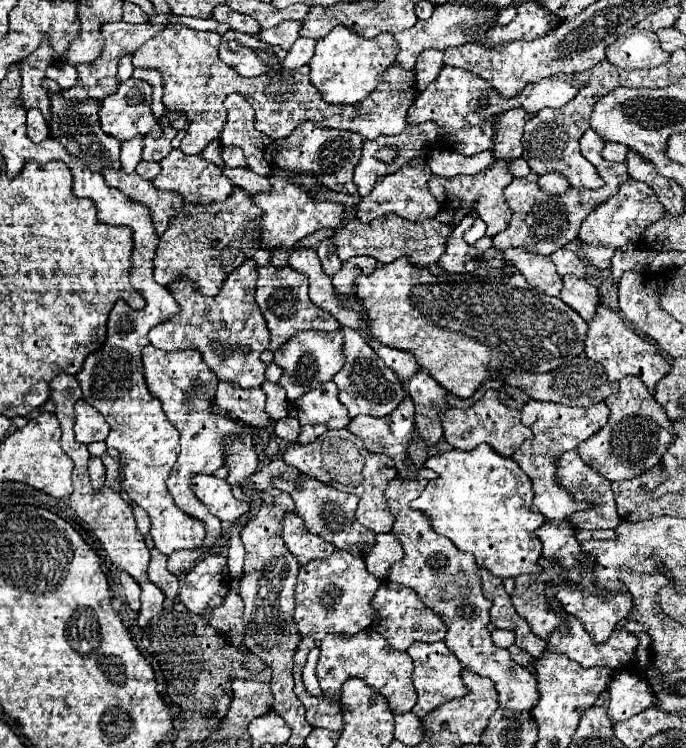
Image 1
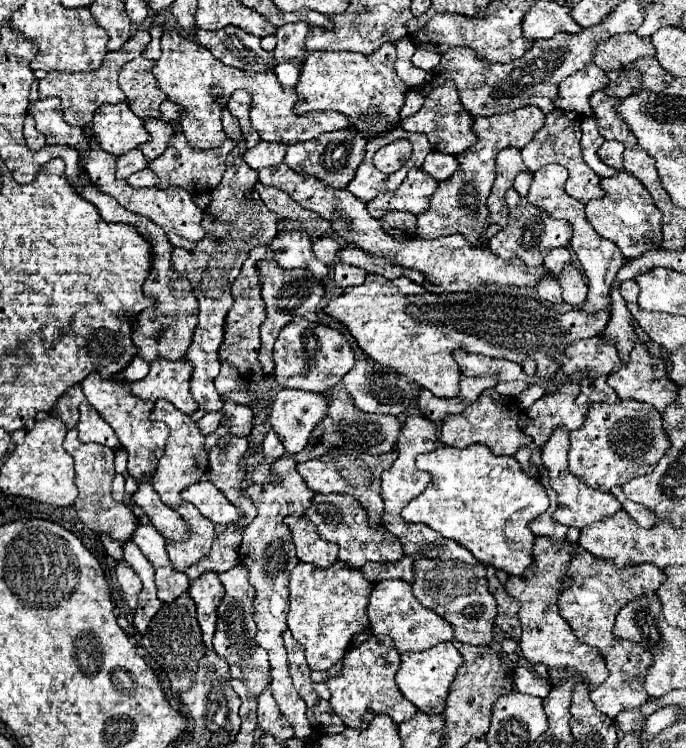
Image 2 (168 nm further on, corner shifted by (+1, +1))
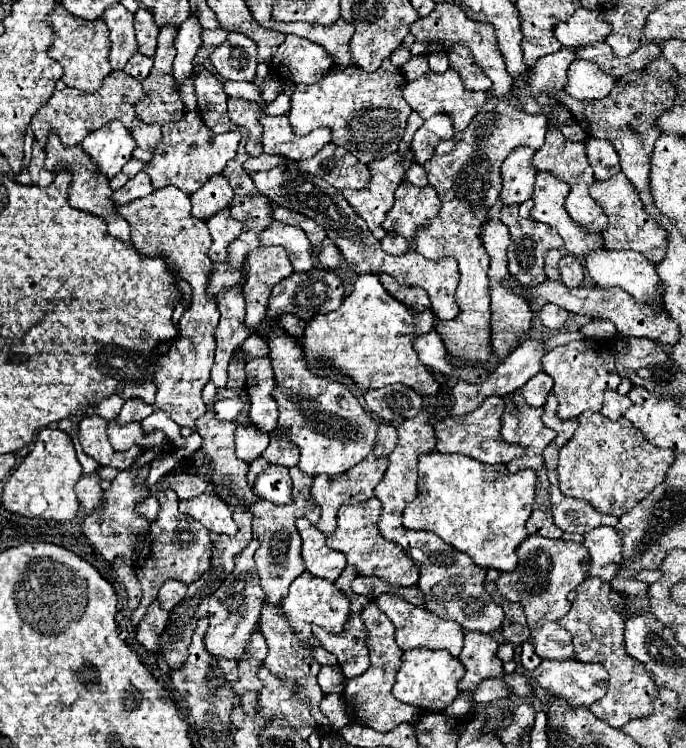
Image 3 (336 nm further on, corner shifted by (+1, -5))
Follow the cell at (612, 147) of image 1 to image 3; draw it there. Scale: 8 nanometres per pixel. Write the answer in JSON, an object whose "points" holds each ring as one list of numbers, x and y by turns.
{"points":[[588,138,584,144,586,144,588,162,594,168,596,180,610,180,620,172,620,158,608,140]]}

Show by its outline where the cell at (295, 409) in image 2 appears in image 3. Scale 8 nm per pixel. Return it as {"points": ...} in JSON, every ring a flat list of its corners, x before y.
{"points":[[278,430,276,436,270,436,270,444,268,448,262,452,262,456,272,462,272,464,280,464,280,466,296,466,298,464,298,448,292,444,292,440,288,438,288,434,284,430]]}

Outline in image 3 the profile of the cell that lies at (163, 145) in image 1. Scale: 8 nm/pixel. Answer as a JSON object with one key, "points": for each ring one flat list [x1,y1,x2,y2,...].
{"points":[[138,122,136,128,132,130,132,136,134,140,138,142,136,150,134,150,134,158,140,158,144,162,148,162,156,150,156,146,162,142,162,132,160,132,160,126,158,124,144,124,144,122]]}

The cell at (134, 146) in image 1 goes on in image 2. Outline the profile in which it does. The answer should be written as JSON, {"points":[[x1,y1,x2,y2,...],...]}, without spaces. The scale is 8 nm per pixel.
{"points":[[130,150,124,156,118,158,116,162,116,178,128,178,130,174,134,174,136,170,146,168,146,158,142,156,140,150]]}

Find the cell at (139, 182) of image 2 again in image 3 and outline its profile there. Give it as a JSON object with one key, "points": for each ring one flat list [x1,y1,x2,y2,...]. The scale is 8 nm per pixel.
{"points":[[140,172,140,174,136,174,124,188,116,190,116,192,112,194,112,200,114,200,116,204,126,204,126,202,130,202,130,200,148,196,148,194,152,194,152,192,154,192,154,188,152,188,150,178,148,178,144,172]]}

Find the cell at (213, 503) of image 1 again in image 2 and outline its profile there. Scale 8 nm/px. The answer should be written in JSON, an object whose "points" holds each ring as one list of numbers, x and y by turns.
{"points":[[196,482,182,492,182,498,194,504,202,516,214,524,232,524,242,518,242,512,210,482]]}

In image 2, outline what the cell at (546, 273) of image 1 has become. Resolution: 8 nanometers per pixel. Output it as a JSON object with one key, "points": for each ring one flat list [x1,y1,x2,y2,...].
{"points":[[544,276,538,286,536,286,536,292,542,300,550,302,550,304,562,304,562,288,558,284,556,278,552,276]]}

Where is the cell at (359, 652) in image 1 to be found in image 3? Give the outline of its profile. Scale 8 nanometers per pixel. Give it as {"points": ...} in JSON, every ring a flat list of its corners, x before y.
{"points":[[370,602,362,610,362,620,364,620,366,630,368,630,370,668,364,674,346,680,346,688,344,688,346,712,348,712,350,718,354,718,354,722,358,722,366,728,372,728,376,732,388,732,402,722,412,722,418,714,418,708,404,704,404,702,398,702,392,696,392,684,394,684,396,672,400,668,400,656,402,656,402,650,398,648,398,644,394,640,392,622,388,620,388,616,384,612,378,610,378,606,374,602]]}

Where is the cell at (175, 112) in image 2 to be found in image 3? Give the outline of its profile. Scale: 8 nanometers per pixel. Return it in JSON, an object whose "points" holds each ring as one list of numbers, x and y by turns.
{"points":[[188,112,180,122,164,122,162,124,162,142,154,150,154,158,144,166,144,172,150,176,154,188,178,186,186,194,194,194,212,178,214,174,222,174,228,160,236,156,236,148,240,142,240,132,214,134,208,126,204,126,200,114]]}

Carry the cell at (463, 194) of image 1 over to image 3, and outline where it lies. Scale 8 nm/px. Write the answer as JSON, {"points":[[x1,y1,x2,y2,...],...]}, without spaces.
{"points":[[516,148,502,162,502,192,500,200,504,204,522,204,532,196,534,190,534,168,532,158,534,150]]}

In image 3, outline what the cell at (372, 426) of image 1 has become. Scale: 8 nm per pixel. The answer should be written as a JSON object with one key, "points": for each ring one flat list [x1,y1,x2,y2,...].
{"points":[[280,326,266,328,266,332,268,332,268,346,270,346,274,378,276,378,276,390,272,394,276,394,276,402,278,402,278,410,280,410,278,428,286,428,286,430,290,428,290,440,300,448,298,468,310,476,340,474,340,472,352,468,354,464,362,462,376,448,376,440,378,440,376,432,380,428,380,422,362,408,360,400,350,392,350,388,346,384,312,374,306,368,300,344,296,340,288,338,288,334,284,334,284,330,280,330]]}

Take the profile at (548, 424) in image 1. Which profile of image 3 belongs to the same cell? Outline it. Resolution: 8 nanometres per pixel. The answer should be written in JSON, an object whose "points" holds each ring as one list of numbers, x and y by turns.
{"points":[[590,340,568,342,546,352,542,358,542,370,554,378,552,394,558,400,556,414,560,420,578,418,586,410,600,412,606,388,616,390,620,384,620,376,614,364,614,356,610,354,610,348]]}

